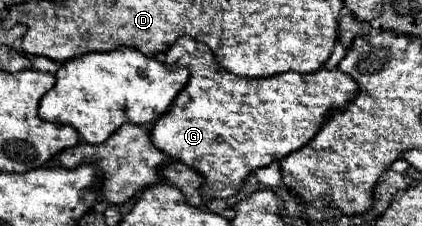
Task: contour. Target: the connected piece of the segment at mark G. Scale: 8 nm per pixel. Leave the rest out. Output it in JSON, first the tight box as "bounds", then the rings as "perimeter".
{"bounds":[151,36,359,198],"perimeter":[[[189,36],[177,38],[177,42],[163,56],[163,64],[167,68],[187,68],[191,76],[187,86],[173,102],[175,108],[169,108],[167,116],[161,116],[155,122],[151,140],[171,160],[179,160],[203,176],[205,182],[201,184],[201,194],[207,198],[229,198],[253,170],[269,166],[273,160],[279,160],[305,146],[317,134],[329,114],[345,108],[345,102],[349,102],[351,96],[359,92],[359,84],[337,68],[319,68],[311,74],[289,72],[275,74],[271,78],[241,78],[227,70],[221,70],[211,50],[203,42],[197,42]]]}

